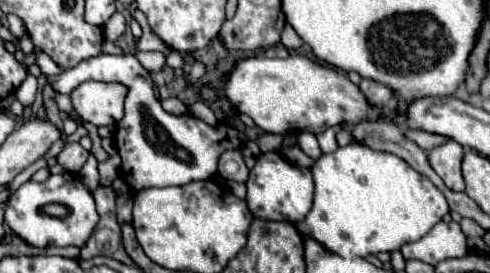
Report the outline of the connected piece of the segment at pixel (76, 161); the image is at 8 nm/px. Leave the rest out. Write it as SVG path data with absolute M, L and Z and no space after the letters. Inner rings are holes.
M71 142L71 144L67 144L67 146L63 148L63 152L57 156L57 162L59 162L59 166L61 166L63 170L77 174L77 172L83 168L87 156L89 156L89 152L87 152L81 144Z

